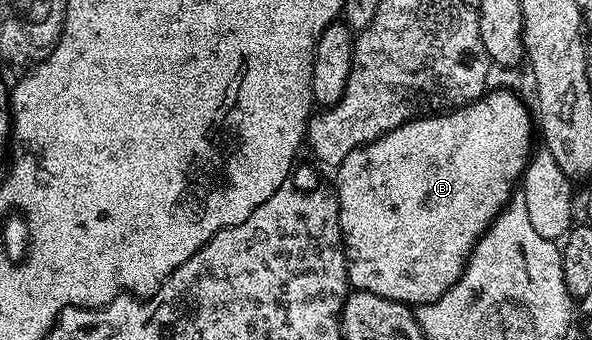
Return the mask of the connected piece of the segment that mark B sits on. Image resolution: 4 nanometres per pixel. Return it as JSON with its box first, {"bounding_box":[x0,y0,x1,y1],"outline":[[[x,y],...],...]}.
{"bounding_box":[336,90,536,306],"outline":[[[490,90],[471,104],[464,104],[460,108],[447,110],[441,114],[423,114],[406,124],[401,124],[388,134],[376,137],[371,144],[365,144],[362,148],[352,150],[352,154],[348,154],[348,158],[344,158],[344,162],[336,170],[340,230],[342,231],[342,244],[346,248],[346,269],[351,289],[380,294],[380,298],[388,298],[411,306],[430,304],[440,299],[460,279],[466,268],[466,261],[470,259],[470,253],[478,245],[478,240],[515,195],[516,185],[521,181],[522,175],[526,172],[526,166],[530,162],[532,155],[530,143],[534,138],[536,140],[536,128],[532,123],[531,109],[530,112],[526,109],[525,102],[514,92]]]}

